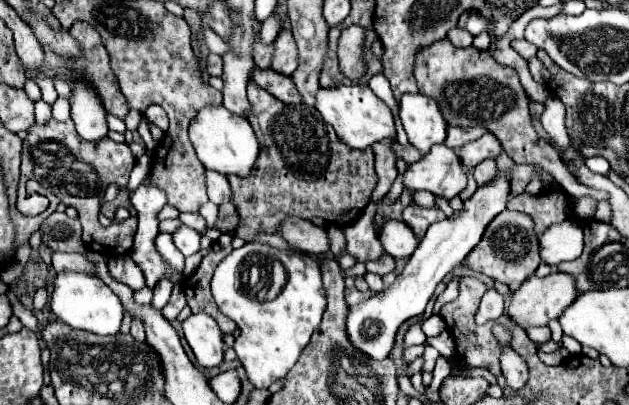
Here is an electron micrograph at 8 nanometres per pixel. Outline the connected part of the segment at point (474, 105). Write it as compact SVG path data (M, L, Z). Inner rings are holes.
M440 40L418 54L414 76L418 80L420 92L436 98L450 126L484 126L502 142L504 152L516 164L534 164L544 168L574 198L588 196L596 202L608 200L608 194L576 182L576 178L560 160L560 154L554 150L554 146L550 142L544 142L536 134L528 114L528 96L524 94L514 68L498 64L488 52L476 50L474 46L456 48L450 40Z

